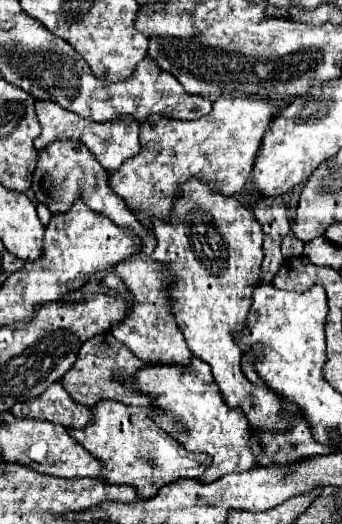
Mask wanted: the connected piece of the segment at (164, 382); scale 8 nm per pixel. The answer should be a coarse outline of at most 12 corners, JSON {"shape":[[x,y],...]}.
{"shape":[[165,364],[133,388],[185,450],[211,454],[207,482],[259,468],[245,414],[209,366]]}

